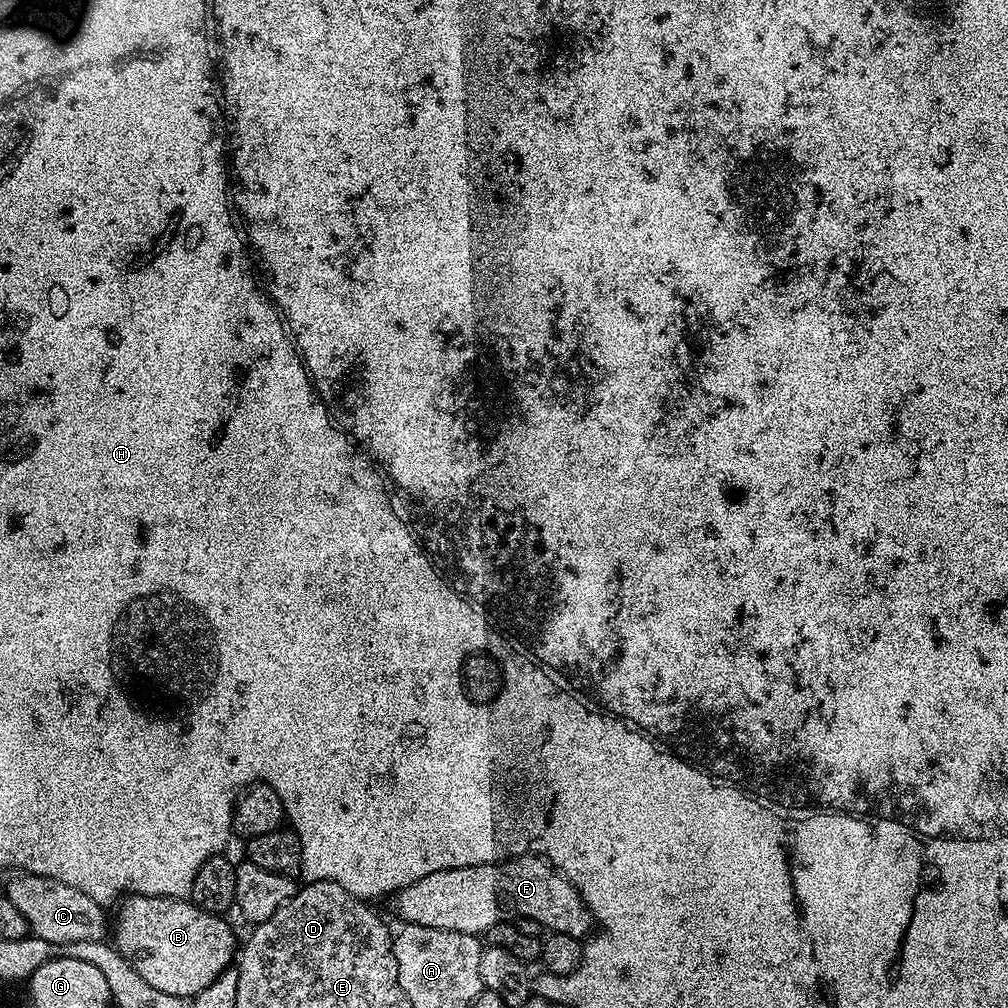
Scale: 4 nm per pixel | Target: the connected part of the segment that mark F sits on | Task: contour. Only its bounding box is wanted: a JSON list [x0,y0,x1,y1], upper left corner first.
[390,854,594,938]

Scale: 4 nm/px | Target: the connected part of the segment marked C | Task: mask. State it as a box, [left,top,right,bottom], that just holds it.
[8,870,110,944]

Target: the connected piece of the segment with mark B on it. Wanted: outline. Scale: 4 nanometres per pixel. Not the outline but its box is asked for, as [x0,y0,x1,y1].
[114,896,238,998]

